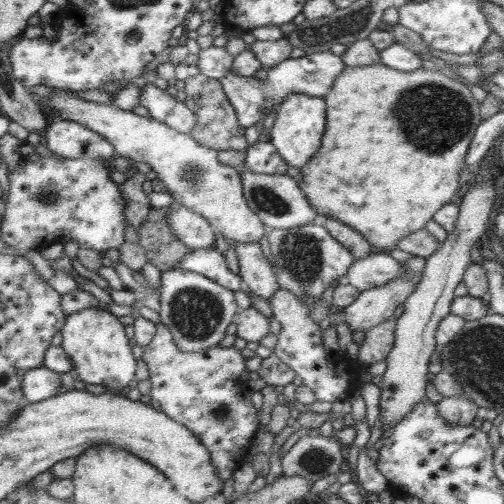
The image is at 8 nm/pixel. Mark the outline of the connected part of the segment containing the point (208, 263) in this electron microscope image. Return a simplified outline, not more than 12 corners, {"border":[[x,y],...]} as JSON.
{"border":[[214,248],[191,251],[176,268],[202,274],[232,292],[247,292]]}

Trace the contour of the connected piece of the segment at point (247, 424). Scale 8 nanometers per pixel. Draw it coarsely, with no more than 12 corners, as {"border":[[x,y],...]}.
{"border":[[158,323],[141,359],[154,405],[224,483],[260,427],[246,356],[182,352]]}

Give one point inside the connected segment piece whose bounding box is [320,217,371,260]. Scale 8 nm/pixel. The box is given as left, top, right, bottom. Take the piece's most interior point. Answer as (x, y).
(349, 238)

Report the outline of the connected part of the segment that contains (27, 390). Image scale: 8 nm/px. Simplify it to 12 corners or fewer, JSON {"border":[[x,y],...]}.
{"border":[[44,366],[21,371],[24,402],[62,392],[61,373]]}

